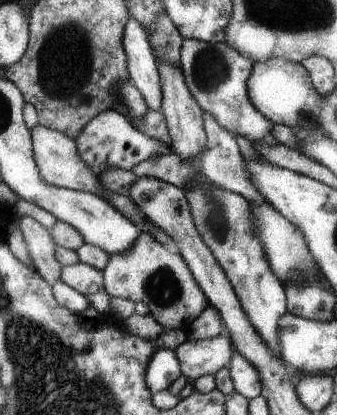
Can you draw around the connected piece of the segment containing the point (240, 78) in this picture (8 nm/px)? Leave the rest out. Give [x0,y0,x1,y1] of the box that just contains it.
[181,39,277,145]

